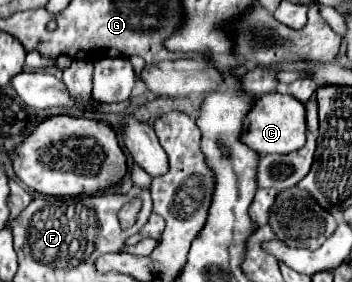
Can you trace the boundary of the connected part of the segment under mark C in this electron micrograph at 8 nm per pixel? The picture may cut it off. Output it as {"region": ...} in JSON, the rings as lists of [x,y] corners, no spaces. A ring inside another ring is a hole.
{"region":[[[270,92],[258,98],[256,106],[246,116],[246,130],[242,132],[242,142],[250,144],[258,154],[288,154],[300,150],[306,144],[306,108],[304,104],[290,96]]]}

